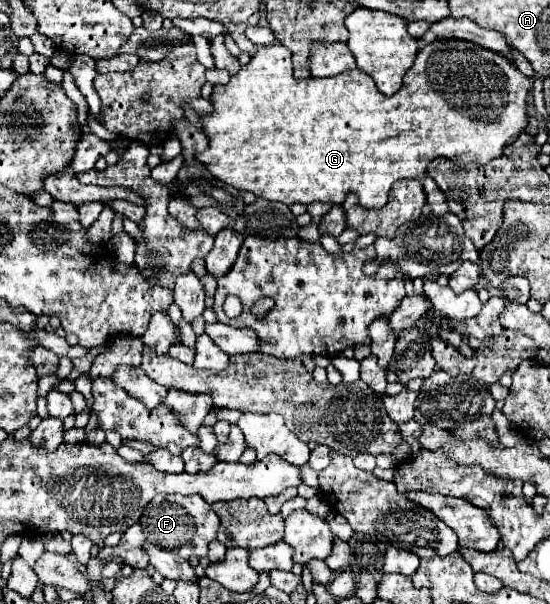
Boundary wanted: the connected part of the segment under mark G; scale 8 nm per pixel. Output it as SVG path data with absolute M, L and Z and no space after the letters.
M442 39L442 41L434 41L424 45L418 55L414 65L410 67L410 71L404 75L404 85L400 91L396 91L394 95L384 95L377 89L374 80L360 71L346 71L342 75L334 75L334 77L326 77L326 79L296 79L294 71L292 71L292 53L290 49L286 49L280 43L268 45L268 47L258 47L256 55L250 59L248 65L244 65L236 75L230 77L230 81L226 85L216 85L212 91L212 105L214 111L210 115L200 115L202 117L202 125L204 125L204 133L210 139L210 145L206 151L198 153L196 159L202 161L206 165L206 169L220 181L242 189L242 191L250 191L254 195L262 195L270 201L280 201L284 205L292 205L292 203L314 203L314 201L328 201L328 203L336 203L340 205L342 199L346 199L348 193L356 193L358 201L362 207L366 209L376 209L380 205L386 205L388 201L388 193L394 185L394 181L402 181L402 179L422 179L426 175L426 169L430 165L430 161L434 161L436 157L448 157L452 161L456 161L458 165L466 165L466 163L478 163L478 165L486 165L492 159L500 157L504 153L504 149L516 141L518 133L522 133L528 125L528 93L532 87L532 79L522 75L518 71L518 67L508 61L504 55L474 45L472 41L462 41L462 39Z

